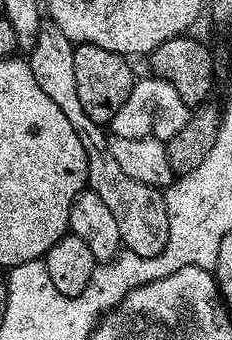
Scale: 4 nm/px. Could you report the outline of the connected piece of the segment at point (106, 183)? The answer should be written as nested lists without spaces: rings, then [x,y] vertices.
[[[51,21],[42,26],[37,34],[37,40],[33,47],[28,48],[27,62],[31,73],[35,73],[35,81],[39,81],[39,89],[63,109],[67,121],[75,125],[75,133],[79,133],[79,141],[83,141],[83,149],[87,153],[87,165],[89,166],[88,186],[103,202],[111,208],[115,222],[119,224],[119,237],[124,250],[131,253],[139,253],[139,257],[155,257],[163,253],[167,245],[167,205],[165,196],[160,190],[143,181],[135,181],[119,169],[115,157],[111,157],[109,148],[110,136],[104,135],[102,124],[91,121],[87,113],[83,113],[83,104],[79,101],[79,93],[75,90],[75,57],[73,40],[67,38],[62,31]]]

